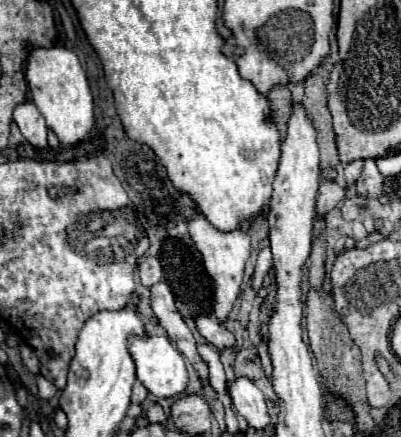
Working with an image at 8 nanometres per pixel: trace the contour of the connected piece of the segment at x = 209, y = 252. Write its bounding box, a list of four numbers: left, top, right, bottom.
[188,210,250,322]

